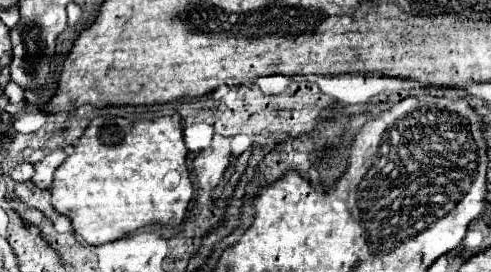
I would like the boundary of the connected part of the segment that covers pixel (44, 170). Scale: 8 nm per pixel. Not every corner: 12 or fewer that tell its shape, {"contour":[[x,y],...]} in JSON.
{"contour":[[54,150],[40,164],[32,182],[50,188],[56,168],[66,160],[64,150]]}

